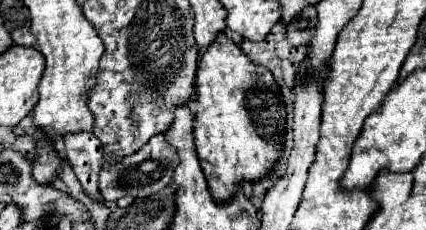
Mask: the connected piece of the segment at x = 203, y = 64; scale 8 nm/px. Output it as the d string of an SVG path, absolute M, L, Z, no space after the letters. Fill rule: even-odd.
M217 33L215 41L199 55L197 75L197 115L193 119L193 139L199 155L201 169L207 177L209 187L213 189L213 197L229 197L237 185L243 181L261 179L273 163L279 159L283 133L285 133L285 105L279 95L279 87L271 75L271 71L263 65L253 63L237 43L233 43L225 33Z

